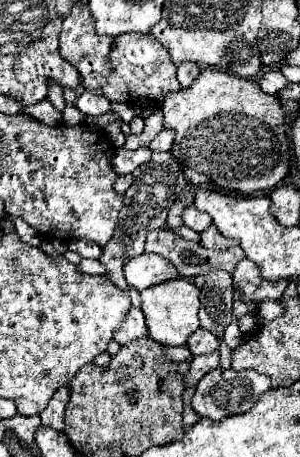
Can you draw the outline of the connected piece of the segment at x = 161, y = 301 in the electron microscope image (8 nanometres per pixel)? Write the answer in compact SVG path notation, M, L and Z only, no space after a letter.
M172 278L158 286L150 286L140 292L142 296L142 312L146 318L148 334L152 340L162 346L186 346L188 336L192 336L198 328L198 308L200 308L200 290L186 278Z

